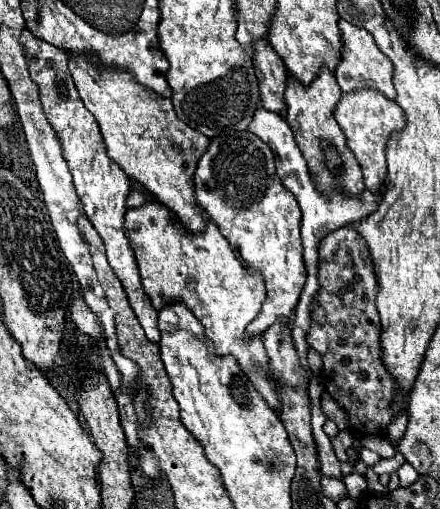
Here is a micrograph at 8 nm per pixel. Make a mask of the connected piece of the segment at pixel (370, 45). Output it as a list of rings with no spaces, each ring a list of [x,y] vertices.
[[[339,20],[339,30],[341,30],[341,38],[343,38],[343,50],[341,50],[341,62],[337,64],[335,70],[335,78],[337,84],[341,86],[343,92],[353,92],[357,88],[373,88],[383,92],[387,98],[395,98],[395,88],[393,88],[393,64],[391,60],[377,48],[373,36],[363,30],[357,28],[345,20]]]

